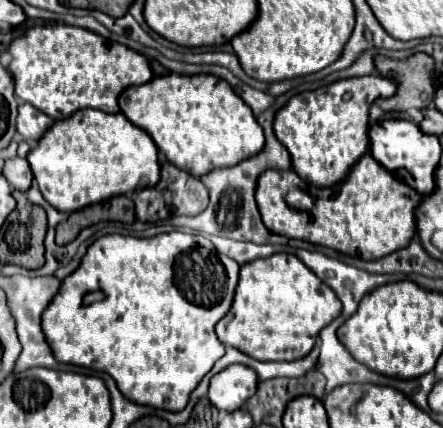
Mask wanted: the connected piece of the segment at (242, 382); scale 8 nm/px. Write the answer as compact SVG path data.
M232 364L212 376L208 398L212 406L220 412L234 412L246 404L246 400L256 392L258 376L254 370L242 364Z

